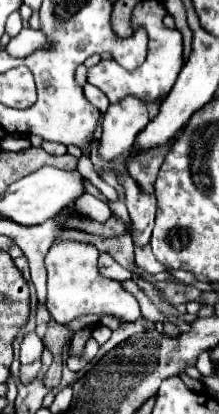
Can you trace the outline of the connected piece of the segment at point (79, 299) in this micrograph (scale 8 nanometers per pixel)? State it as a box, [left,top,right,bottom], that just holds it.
[45,240,141,324]

